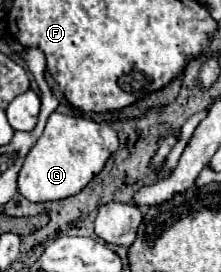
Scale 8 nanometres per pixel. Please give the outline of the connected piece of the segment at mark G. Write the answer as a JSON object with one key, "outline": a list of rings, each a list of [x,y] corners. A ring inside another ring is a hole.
{"outline":[[[52,113],[42,137],[34,143],[18,173],[18,191],[32,203],[58,201],[80,193],[94,175],[98,175],[106,159],[118,149],[118,135],[108,123],[96,123],[84,117]]]}

